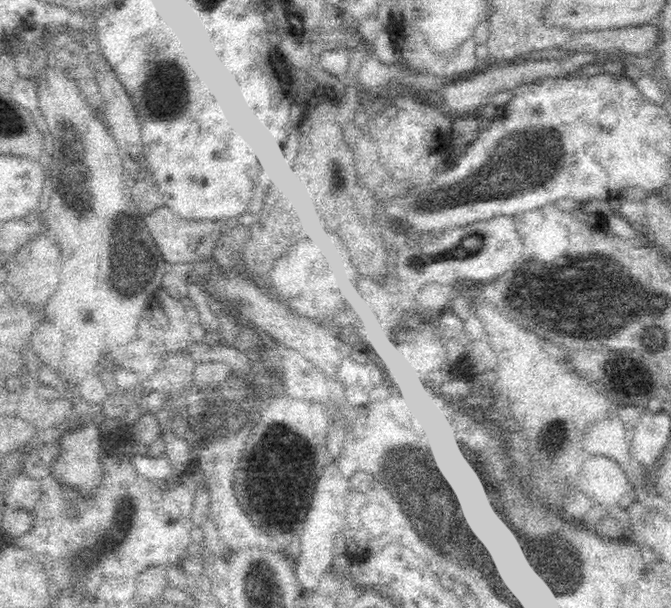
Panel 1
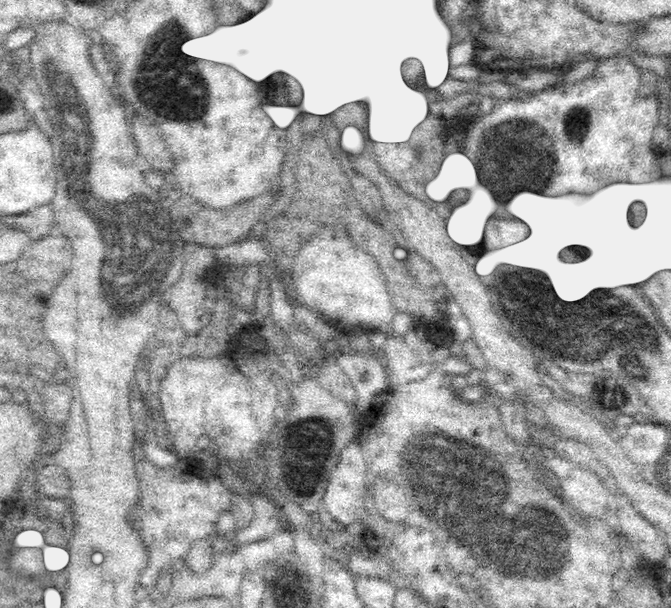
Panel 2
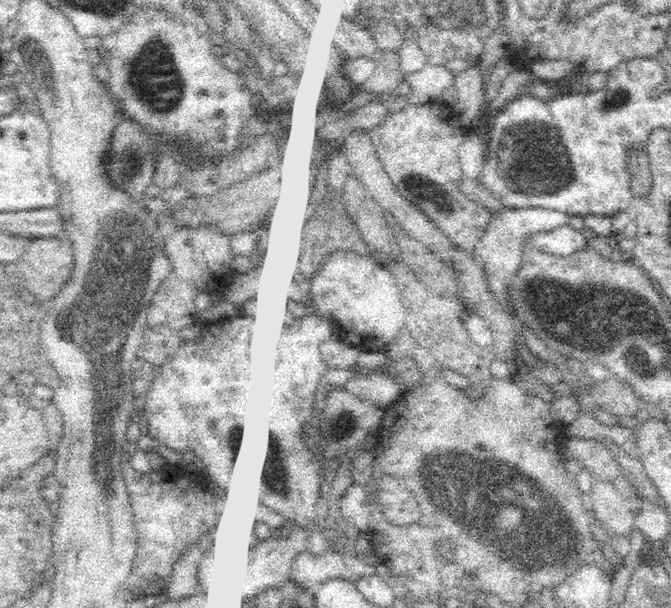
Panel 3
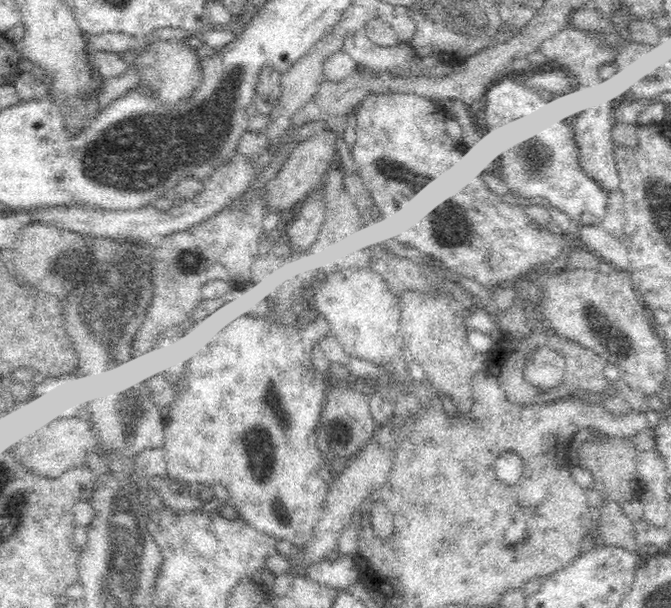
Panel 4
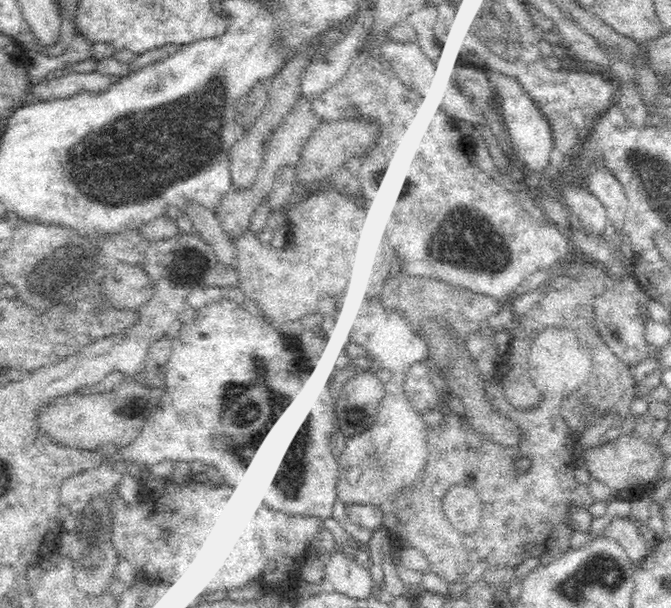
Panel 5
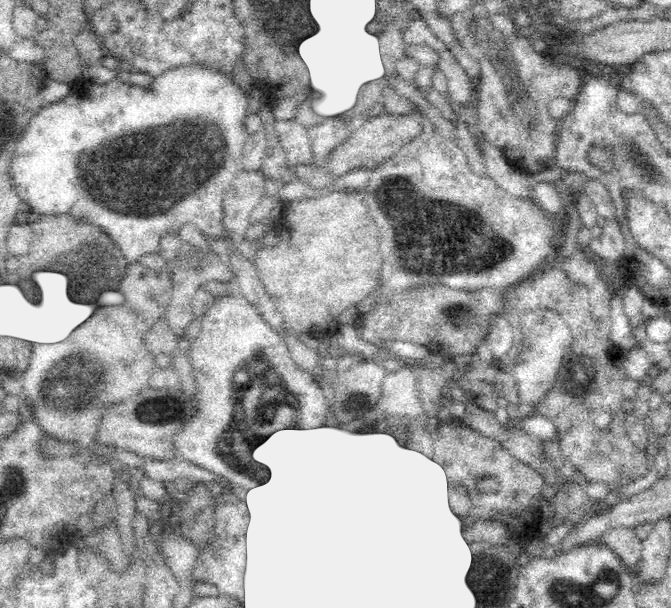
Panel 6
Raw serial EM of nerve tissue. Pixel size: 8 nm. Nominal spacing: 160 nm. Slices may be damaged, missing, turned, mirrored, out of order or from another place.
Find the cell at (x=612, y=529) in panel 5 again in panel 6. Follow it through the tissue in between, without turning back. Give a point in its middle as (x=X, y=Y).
(x=624, y=540)

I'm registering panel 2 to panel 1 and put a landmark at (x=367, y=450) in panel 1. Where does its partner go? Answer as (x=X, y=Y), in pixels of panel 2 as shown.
(x=384, y=436)

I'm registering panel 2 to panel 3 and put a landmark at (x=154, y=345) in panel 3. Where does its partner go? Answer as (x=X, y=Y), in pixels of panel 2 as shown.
(x=165, y=341)

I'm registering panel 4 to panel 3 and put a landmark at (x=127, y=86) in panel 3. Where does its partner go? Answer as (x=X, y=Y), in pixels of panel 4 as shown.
(x=132, y=79)

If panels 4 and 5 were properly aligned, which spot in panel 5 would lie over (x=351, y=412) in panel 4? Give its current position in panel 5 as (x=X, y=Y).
(x=359, y=404)

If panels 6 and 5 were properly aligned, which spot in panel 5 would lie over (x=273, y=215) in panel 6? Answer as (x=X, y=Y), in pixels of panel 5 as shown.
(x=270, y=214)

